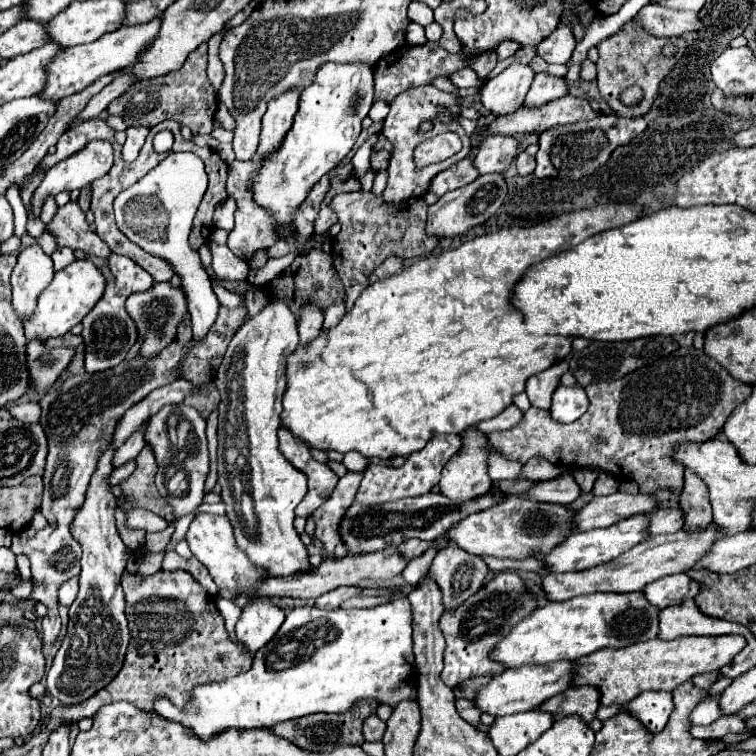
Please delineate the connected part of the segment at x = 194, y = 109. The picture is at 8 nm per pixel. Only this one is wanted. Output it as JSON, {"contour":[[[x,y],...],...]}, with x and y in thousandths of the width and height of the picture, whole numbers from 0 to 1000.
{"contour":[[[267,57],[259,67],[249,73],[238,94],[177,110],[169,120],[164,120],[143,139],[143,149],[161,155],[172,168],[204,168],[220,157],[230,157],[238,165],[251,168],[254,176],[278,176],[283,165],[283,149],[288,144],[288,128],[272,102],[272,75],[275,57]]]}

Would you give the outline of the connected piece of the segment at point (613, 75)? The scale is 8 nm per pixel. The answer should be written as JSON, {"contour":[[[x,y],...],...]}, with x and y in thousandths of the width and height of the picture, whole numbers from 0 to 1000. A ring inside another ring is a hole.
{"contour":[[[831,28],[817,44],[807,46],[804,52],[794,54],[788,61],[792,71],[791,81],[787,83],[790,90],[790,110],[796,131],[807,139],[807,144],[817,152],[817,155],[849,155],[860,147],[870,120],[873,120],[873,110],[878,107],[878,102],[894,89],[894,83],[899,81],[899,73],[894,70],[894,75],[881,78],[876,75],[876,62],[884,57],[886,52],[881,49],[865,49],[857,46],[852,38],[847,38],[847,33],[836,28]],[[833,112],[847,112],[852,118],[852,131],[844,142],[825,142],[820,139],[817,128],[820,123],[833,115]]]}

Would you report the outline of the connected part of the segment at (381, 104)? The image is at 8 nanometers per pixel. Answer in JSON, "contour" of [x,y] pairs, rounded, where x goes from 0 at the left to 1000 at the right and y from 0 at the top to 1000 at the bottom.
{"contour":[[[500,131],[500,134],[492,139],[492,144],[489,144],[487,155],[489,155],[495,163],[500,163],[500,160],[508,160],[508,157],[511,157],[513,147],[516,147],[516,139],[513,139],[513,134],[505,134],[505,131]]]}

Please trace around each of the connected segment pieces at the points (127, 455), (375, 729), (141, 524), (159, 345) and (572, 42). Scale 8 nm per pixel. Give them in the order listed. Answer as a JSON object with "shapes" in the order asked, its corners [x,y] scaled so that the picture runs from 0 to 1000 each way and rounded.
{"shapes":[[[[190,560],[159,594],[153,594],[153,602],[148,604],[151,620],[159,618],[159,615],[164,615],[164,612],[172,610],[172,607],[180,607],[180,602],[188,597],[188,591],[190,591],[190,583],[188,583],[188,578],[190,578],[190,565],[193,565],[193,560]]],[[[497,946],[481,951],[481,980],[503,980],[511,967],[511,956],[503,954]]],[[[175,673],[169,676],[167,697],[172,700],[190,700],[190,702],[214,702],[220,697],[220,687],[204,681],[201,676],[193,673]]],[[[206,374],[196,385],[172,390],[167,398],[167,409],[169,409],[172,419],[180,425],[185,448],[190,451],[185,470],[206,470],[209,464],[214,464],[220,459],[220,454],[233,448],[233,430],[243,422],[243,414],[249,411],[243,385],[238,380],[230,382],[222,374]]],[[[743,20],[741,36],[712,60],[712,73],[722,83],[751,83],[757,75],[757,67],[762,62],[762,52],[757,44],[754,28]]]]}

